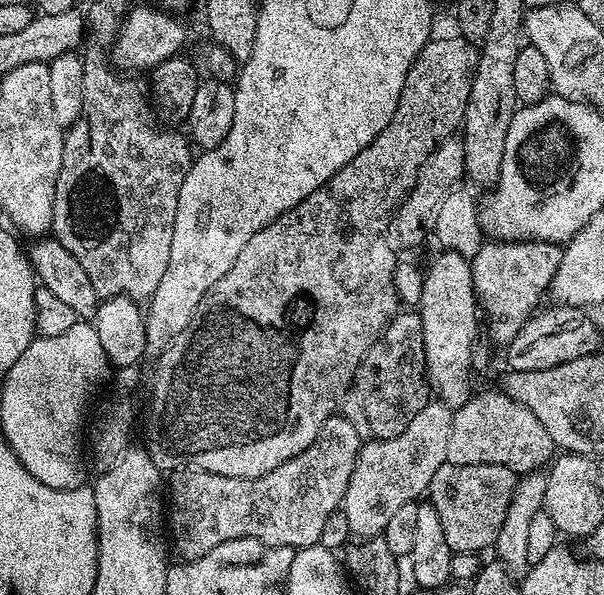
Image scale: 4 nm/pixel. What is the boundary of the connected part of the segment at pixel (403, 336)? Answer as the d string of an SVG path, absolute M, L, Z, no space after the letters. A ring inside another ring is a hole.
M416 310L393 316L385 332L371 345L357 370L355 393L361 398L367 425L377 439L394 439L411 425L415 413L431 401L429 378L425 376L423 321Z

